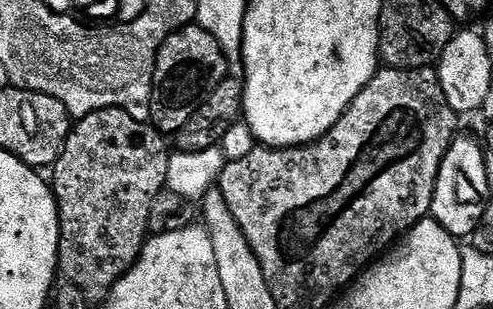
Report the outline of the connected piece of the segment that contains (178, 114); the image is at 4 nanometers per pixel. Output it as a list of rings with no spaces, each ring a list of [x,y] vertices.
[[[195,23],[174,31],[166,43],[162,43],[156,56],[150,95],[150,124],[160,133],[174,135],[186,127],[190,115],[198,111],[210,91],[218,87],[229,73],[228,60],[224,58],[222,47],[218,47],[218,39],[214,39],[210,31]]]

